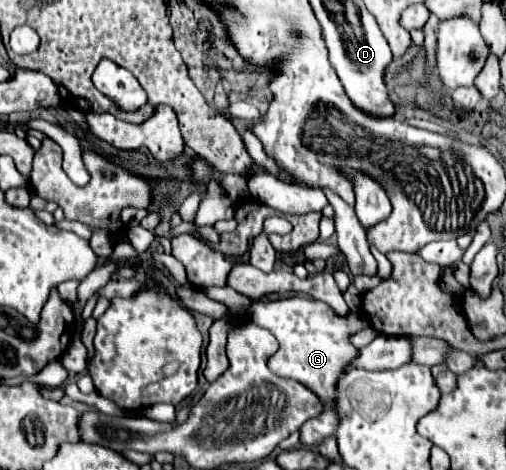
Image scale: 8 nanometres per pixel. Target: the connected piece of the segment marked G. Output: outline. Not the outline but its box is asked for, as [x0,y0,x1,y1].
[247,295,369,399]

